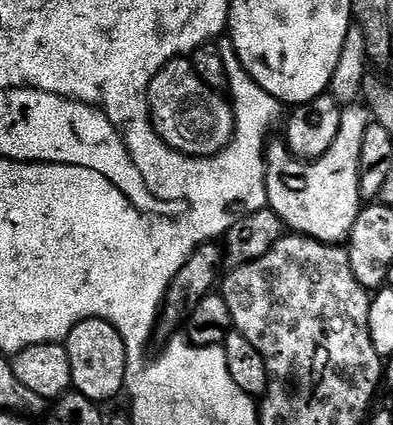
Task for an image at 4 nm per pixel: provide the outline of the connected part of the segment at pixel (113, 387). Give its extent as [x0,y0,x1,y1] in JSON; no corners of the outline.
[66,320,126,402]

